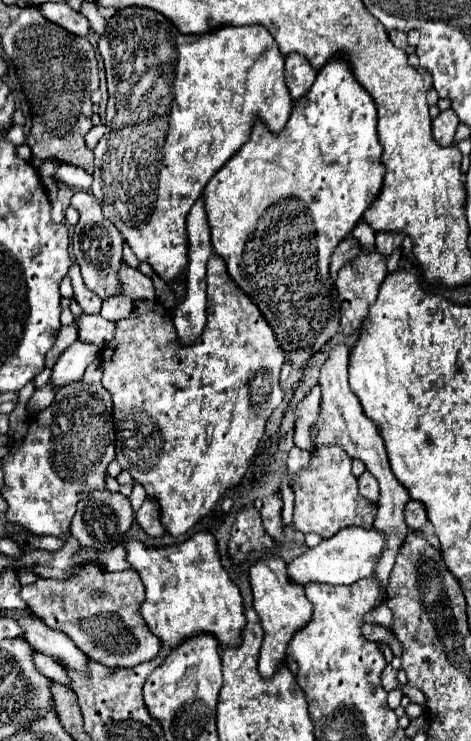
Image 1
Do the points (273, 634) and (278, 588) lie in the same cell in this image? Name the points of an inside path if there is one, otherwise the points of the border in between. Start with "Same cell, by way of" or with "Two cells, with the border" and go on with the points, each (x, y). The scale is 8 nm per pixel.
Same cell, by way of (281, 607)

